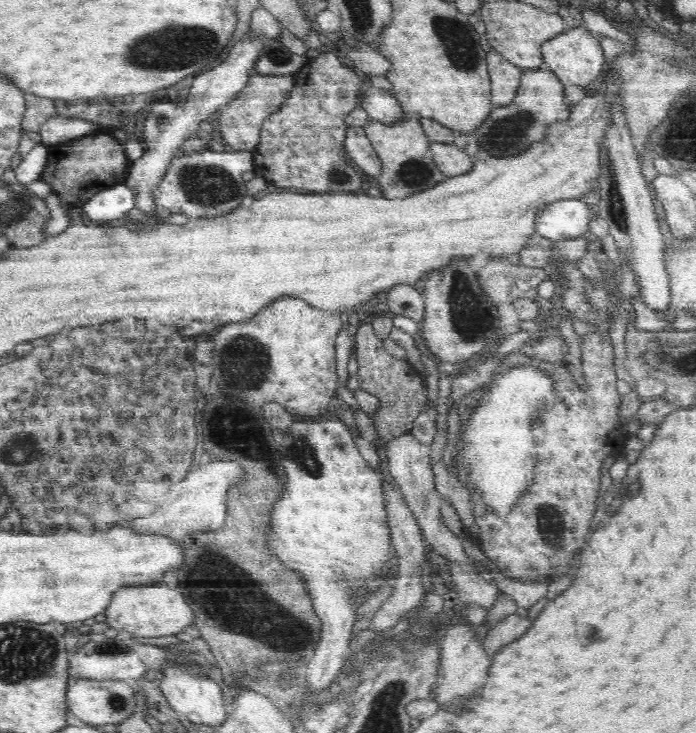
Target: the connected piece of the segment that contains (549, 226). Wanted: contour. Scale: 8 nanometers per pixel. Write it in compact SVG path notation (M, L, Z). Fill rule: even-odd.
M580 199L557 201L537 218L537 234L552 242L576 239L589 232L591 221L598 216L594 204Z

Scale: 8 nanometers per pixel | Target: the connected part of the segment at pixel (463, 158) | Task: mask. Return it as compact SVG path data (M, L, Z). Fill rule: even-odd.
M431 142L429 152L446 178L470 172L475 163L475 158L466 155L454 143Z

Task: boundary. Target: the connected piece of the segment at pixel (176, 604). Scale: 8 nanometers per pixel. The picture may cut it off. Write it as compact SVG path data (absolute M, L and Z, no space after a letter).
M156 582L142 588L129 588L116 590L110 604L103 612L106 624L112 629L130 632L132 636L144 638L158 638L158 636L178 635L184 628L192 626L197 615L190 609L180 592L174 592L164 582Z

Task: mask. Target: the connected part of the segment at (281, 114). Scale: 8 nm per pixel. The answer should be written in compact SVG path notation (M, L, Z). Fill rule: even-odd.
M333 48L308 59L296 72L294 88L284 104L261 126L260 142L254 155L254 172L283 189L302 188L306 193L356 192L362 169L345 149L348 126L344 118L358 108L362 80L342 64Z

